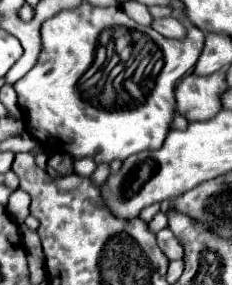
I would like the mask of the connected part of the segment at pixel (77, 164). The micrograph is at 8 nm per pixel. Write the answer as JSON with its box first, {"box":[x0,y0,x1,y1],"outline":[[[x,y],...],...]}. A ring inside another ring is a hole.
{"box":[74,159,96,177],"outline":[[[80,159],[80,161],[74,161],[74,173],[80,175],[80,177],[90,177],[94,169],[96,169],[96,163],[94,163],[92,159]]]}

